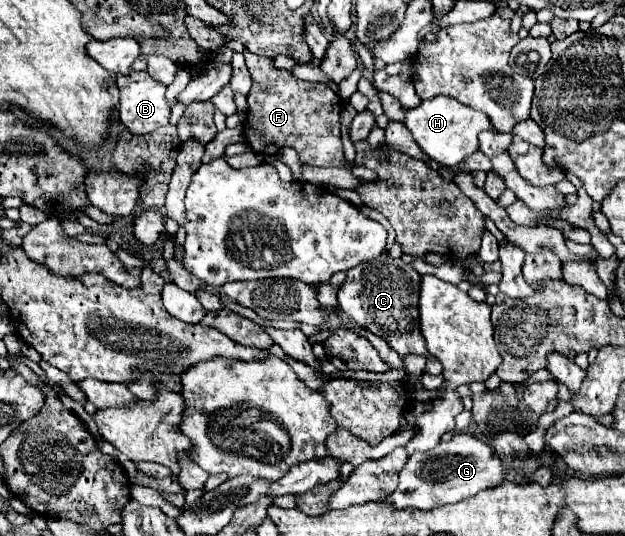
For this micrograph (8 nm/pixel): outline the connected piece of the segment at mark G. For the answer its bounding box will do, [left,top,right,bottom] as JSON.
[390,434,506,510]

